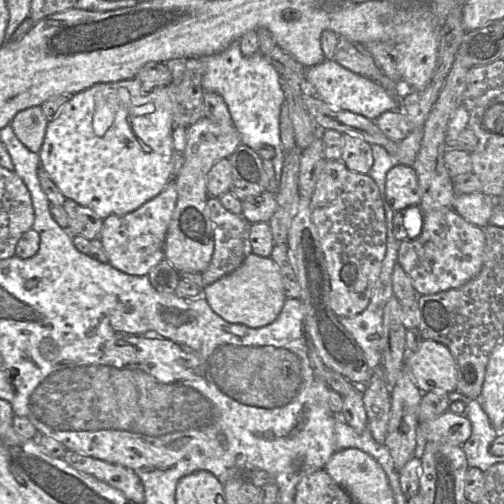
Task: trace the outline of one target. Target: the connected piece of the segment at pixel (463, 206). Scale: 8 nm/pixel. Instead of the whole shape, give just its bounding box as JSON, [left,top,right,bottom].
[452,192,497,228]

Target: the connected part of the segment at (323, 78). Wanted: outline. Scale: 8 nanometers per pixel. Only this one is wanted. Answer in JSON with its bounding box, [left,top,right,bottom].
[305,59,400,120]

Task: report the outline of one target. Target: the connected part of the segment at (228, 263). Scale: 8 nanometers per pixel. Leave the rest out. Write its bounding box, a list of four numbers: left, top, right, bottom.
[202,198,252,286]

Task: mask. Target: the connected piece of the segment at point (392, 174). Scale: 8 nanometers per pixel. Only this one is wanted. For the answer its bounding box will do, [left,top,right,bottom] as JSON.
[386,164,420,211]

